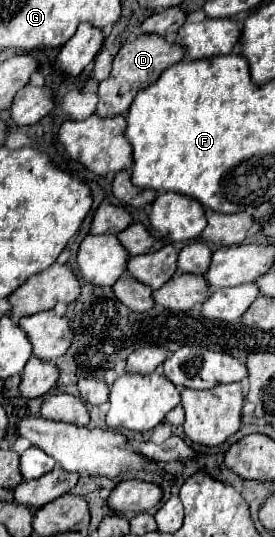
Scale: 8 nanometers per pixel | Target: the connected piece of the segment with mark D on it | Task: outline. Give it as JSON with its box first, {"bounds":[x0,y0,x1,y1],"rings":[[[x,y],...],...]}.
{"bounds":[97,33,185,117],"rings":[[[143,33],[133,41],[123,43],[123,47],[119,49],[115,61],[113,61],[113,71],[109,75],[109,79],[99,83],[99,105],[97,105],[97,115],[101,117],[115,117],[121,115],[129,109],[129,105],[133,103],[135,95],[149,87],[151,83],[155,83],[159,79],[159,75],[179,63],[185,57],[185,49],[183,45],[175,45],[169,43],[165,37],[153,35],[153,33]]]}

